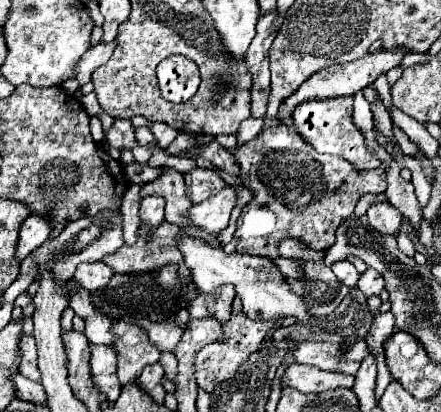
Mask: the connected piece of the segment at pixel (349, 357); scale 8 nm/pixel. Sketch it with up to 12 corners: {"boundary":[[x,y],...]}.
{"boundary":[[359,339],[347,353],[345,361],[363,361],[367,343]]}

